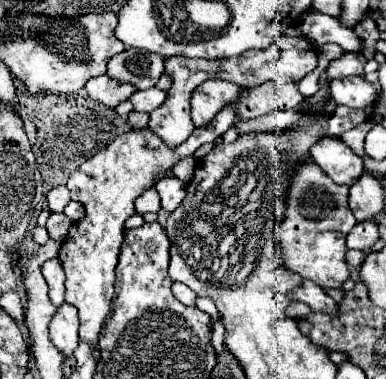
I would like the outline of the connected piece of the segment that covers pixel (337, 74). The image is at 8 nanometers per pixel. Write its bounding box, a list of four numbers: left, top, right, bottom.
[326,53,366,81]

